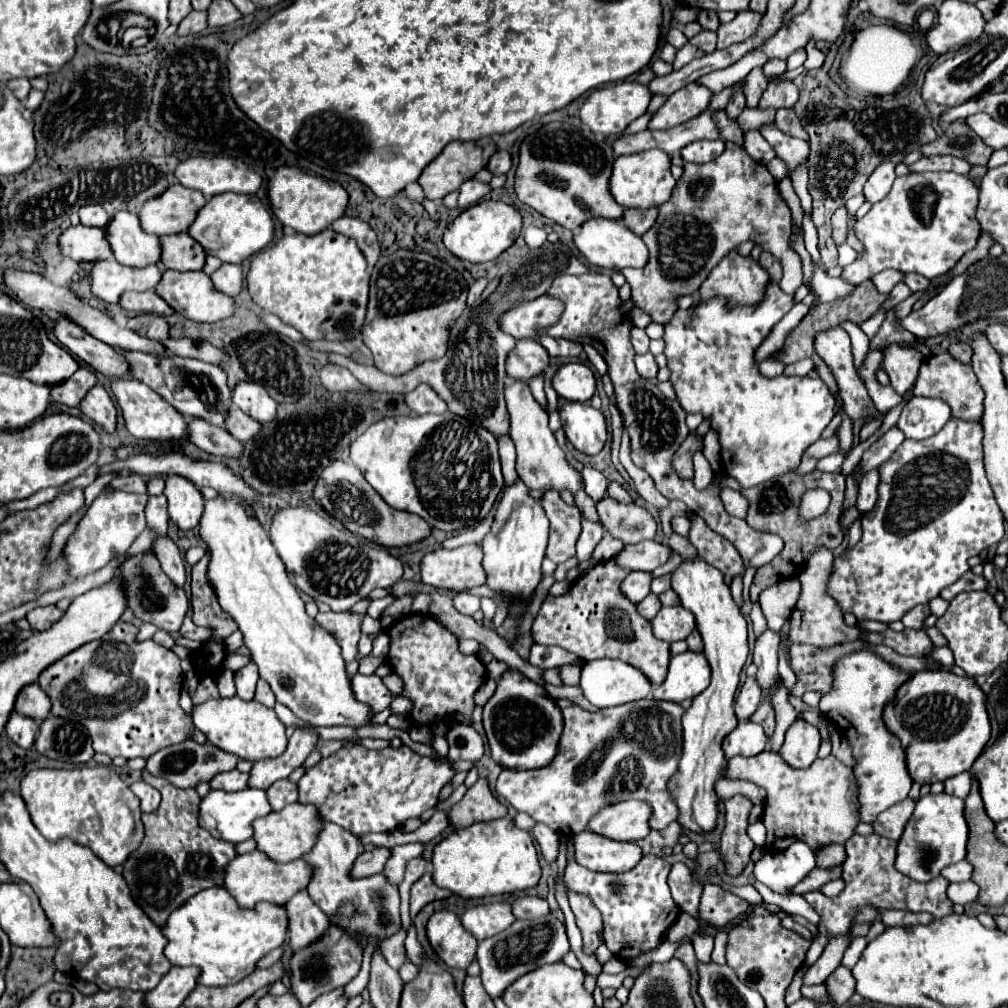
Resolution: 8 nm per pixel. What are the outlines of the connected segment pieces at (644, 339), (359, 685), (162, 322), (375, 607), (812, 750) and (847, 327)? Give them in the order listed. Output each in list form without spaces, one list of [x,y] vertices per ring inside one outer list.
[[[635,328],[635,330],[631,332],[631,342],[633,342],[633,348],[635,348],[637,354],[649,352],[649,342],[651,342],[651,338],[645,334],[645,330]]]
[[[355,674],[351,678],[351,688],[355,692],[355,698],[359,698],[359,702],[367,702],[375,712],[385,710],[393,700],[393,694],[377,674]]]
[[[137,314],[127,322],[127,328],[135,330],[137,334],[151,338],[151,340],[169,338],[167,320],[163,316],[157,316],[157,314]]]
[[[387,596],[387,598],[381,598],[381,600],[373,600],[373,602],[371,602],[371,606],[369,606],[369,610],[367,610],[367,614],[369,614],[371,618],[379,620],[379,618],[383,616],[385,608],[389,608],[393,602],[395,602],[395,598],[393,598],[393,596]]]
[[[799,718],[797,724],[793,724],[787,730],[785,742],[779,750],[779,756],[791,768],[809,768],[817,758],[819,744],[821,744],[819,730],[813,724]]]
[[[841,322],[839,324],[851,338],[851,346],[853,346],[853,360],[855,360],[855,368],[859,370],[865,364],[865,358],[869,354],[869,338],[867,334],[861,330],[859,324],[855,322]]]

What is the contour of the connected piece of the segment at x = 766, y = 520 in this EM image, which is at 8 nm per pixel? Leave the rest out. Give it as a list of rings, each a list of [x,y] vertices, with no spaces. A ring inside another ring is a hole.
[[[813,470],[811,474],[805,474],[805,476],[783,474],[779,478],[771,478],[759,486],[753,486],[753,488],[741,490],[741,492],[751,502],[747,518],[745,518],[747,524],[757,526],[757,530],[779,534],[785,542],[785,548],[781,550],[779,558],[773,558],[767,566],[761,566],[755,572],[755,578],[751,584],[751,602],[759,600],[759,594],[763,592],[763,588],[773,586],[779,580],[797,576],[797,572],[803,570],[803,564],[807,564],[807,560],[819,546],[827,546],[829,550],[835,550],[843,542],[843,530],[839,526],[839,516],[841,516],[843,492],[845,492],[845,476],[841,476],[841,474],[829,474],[829,472],[821,472],[821,470]],[[813,488],[827,490],[831,494],[831,504],[825,514],[821,514],[813,520],[803,520],[799,516],[801,498],[807,490],[813,490]]]

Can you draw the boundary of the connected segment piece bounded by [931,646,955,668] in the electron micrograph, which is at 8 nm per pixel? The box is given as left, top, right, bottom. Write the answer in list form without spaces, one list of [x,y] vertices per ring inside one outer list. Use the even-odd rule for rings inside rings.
[[[943,646],[943,648],[935,648],[931,656],[937,658],[939,662],[943,662],[947,668],[951,668],[951,666],[955,664],[953,653],[951,650],[947,650],[947,646]]]

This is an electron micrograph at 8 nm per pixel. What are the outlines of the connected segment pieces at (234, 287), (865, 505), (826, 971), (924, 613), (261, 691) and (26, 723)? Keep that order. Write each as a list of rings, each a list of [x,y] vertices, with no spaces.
[[[221,264],[221,268],[217,268],[211,274],[211,280],[213,280],[217,290],[221,290],[227,296],[235,298],[239,294],[239,290],[241,290],[241,282],[243,282],[241,266],[237,266],[237,264]]]
[[[871,470],[869,474],[863,476],[863,480],[859,482],[859,494],[857,494],[857,504],[855,508],[861,514],[867,514],[873,510],[875,502],[877,502],[877,484],[879,484],[879,474],[877,470]]]
[[[848,934],[829,939],[823,954],[809,967],[804,985],[825,983],[825,980],[841,965],[841,960],[851,938]]]
[[[919,604],[919,606],[915,606],[915,608],[911,608],[909,612],[905,612],[905,616],[901,618],[901,622],[907,626],[907,622],[909,622],[909,626],[911,628],[923,628],[923,620],[929,616],[931,612],[929,612],[929,606],[927,604]]]
[[[259,678],[259,682],[257,682],[255,700],[261,702],[261,704],[265,704],[265,706],[269,706],[269,708],[273,708],[273,704],[275,704],[275,694],[273,694],[271,688],[267,686],[267,682],[263,682],[263,678]]]
[[[13,712],[5,726],[5,732],[17,746],[29,750],[35,744],[35,736],[39,732],[39,722]]]

